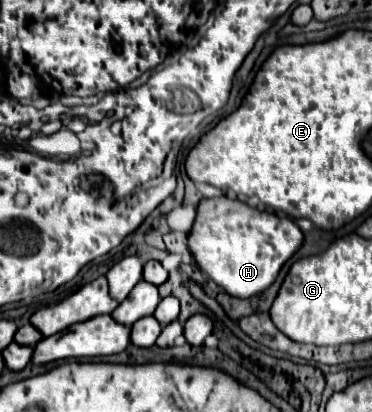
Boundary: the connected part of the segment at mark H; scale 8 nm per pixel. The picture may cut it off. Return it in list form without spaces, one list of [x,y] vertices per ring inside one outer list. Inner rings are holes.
[[[226,196],[204,198],[188,234],[188,246],[198,268],[234,298],[252,298],[270,288],[282,266],[298,252],[302,240],[304,234],[292,218],[260,212]]]

